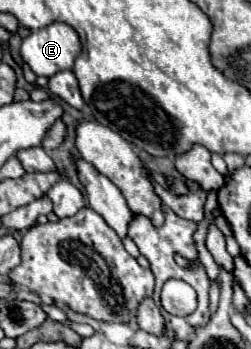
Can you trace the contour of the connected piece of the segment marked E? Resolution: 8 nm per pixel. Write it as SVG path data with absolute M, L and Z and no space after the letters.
M52 22L46 28L30 32L20 44L22 60L30 66L30 70L36 76L46 76L46 78L54 76L56 72L70 70L78 54L80 54L80 38L76 36L76 30L72 26L62 24L62 22Z

